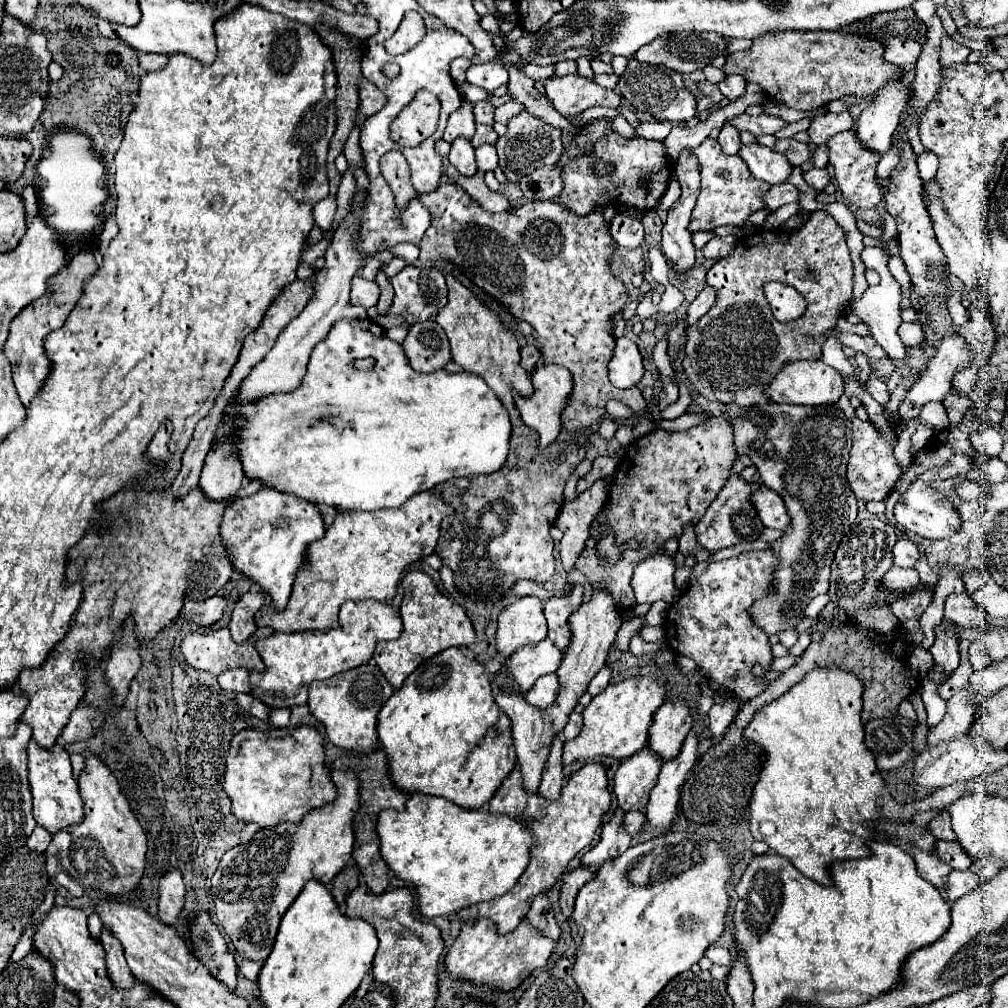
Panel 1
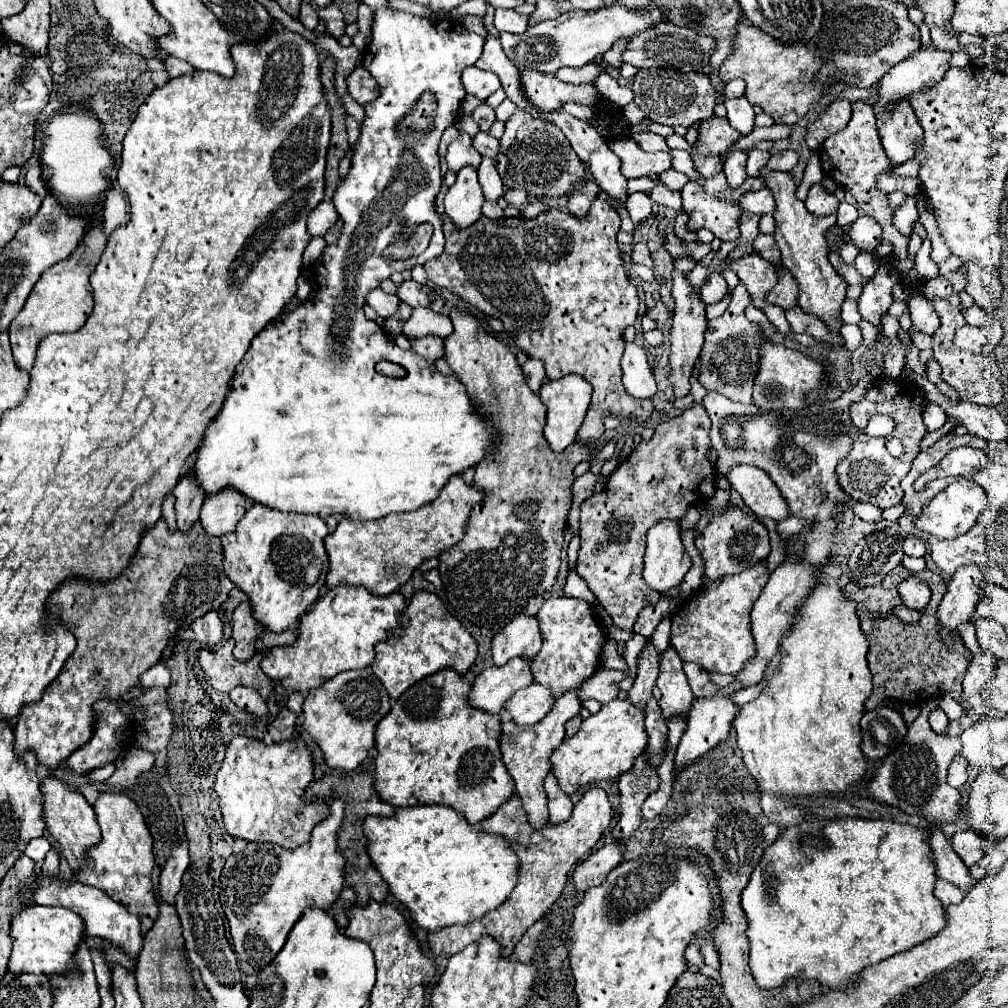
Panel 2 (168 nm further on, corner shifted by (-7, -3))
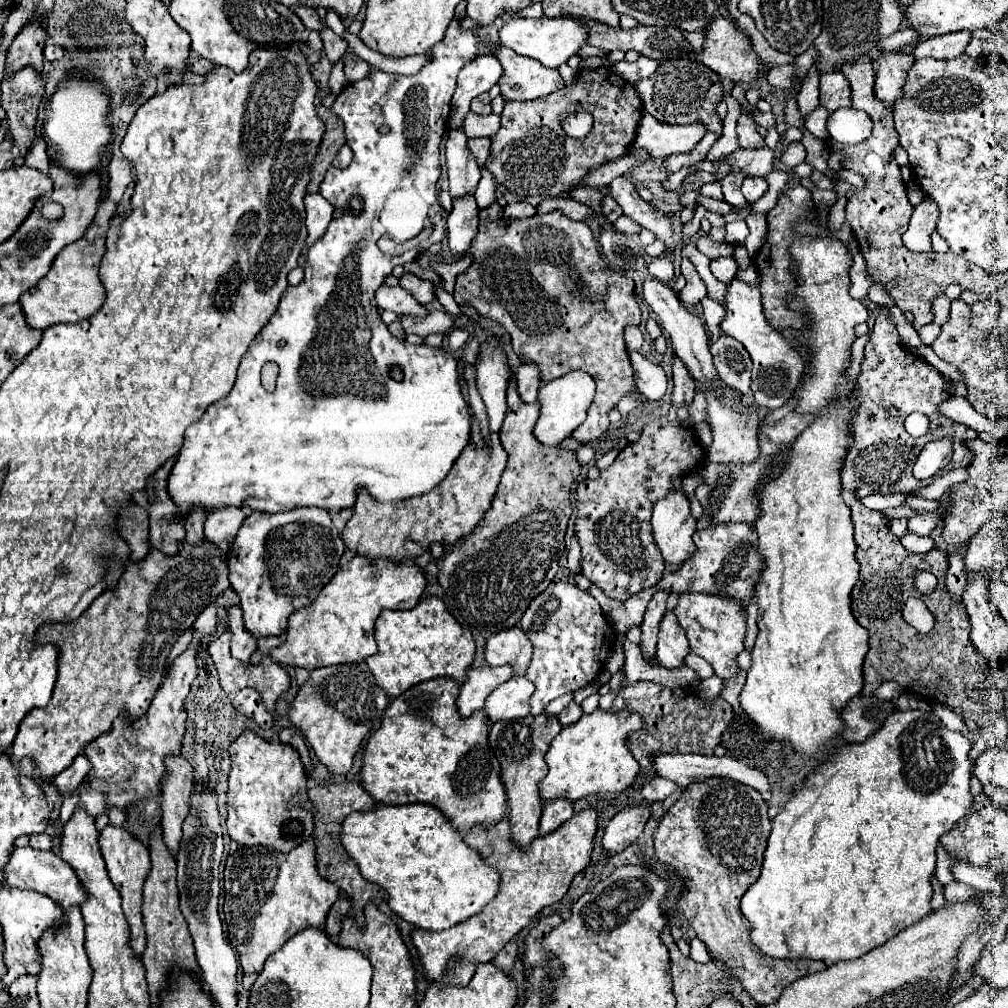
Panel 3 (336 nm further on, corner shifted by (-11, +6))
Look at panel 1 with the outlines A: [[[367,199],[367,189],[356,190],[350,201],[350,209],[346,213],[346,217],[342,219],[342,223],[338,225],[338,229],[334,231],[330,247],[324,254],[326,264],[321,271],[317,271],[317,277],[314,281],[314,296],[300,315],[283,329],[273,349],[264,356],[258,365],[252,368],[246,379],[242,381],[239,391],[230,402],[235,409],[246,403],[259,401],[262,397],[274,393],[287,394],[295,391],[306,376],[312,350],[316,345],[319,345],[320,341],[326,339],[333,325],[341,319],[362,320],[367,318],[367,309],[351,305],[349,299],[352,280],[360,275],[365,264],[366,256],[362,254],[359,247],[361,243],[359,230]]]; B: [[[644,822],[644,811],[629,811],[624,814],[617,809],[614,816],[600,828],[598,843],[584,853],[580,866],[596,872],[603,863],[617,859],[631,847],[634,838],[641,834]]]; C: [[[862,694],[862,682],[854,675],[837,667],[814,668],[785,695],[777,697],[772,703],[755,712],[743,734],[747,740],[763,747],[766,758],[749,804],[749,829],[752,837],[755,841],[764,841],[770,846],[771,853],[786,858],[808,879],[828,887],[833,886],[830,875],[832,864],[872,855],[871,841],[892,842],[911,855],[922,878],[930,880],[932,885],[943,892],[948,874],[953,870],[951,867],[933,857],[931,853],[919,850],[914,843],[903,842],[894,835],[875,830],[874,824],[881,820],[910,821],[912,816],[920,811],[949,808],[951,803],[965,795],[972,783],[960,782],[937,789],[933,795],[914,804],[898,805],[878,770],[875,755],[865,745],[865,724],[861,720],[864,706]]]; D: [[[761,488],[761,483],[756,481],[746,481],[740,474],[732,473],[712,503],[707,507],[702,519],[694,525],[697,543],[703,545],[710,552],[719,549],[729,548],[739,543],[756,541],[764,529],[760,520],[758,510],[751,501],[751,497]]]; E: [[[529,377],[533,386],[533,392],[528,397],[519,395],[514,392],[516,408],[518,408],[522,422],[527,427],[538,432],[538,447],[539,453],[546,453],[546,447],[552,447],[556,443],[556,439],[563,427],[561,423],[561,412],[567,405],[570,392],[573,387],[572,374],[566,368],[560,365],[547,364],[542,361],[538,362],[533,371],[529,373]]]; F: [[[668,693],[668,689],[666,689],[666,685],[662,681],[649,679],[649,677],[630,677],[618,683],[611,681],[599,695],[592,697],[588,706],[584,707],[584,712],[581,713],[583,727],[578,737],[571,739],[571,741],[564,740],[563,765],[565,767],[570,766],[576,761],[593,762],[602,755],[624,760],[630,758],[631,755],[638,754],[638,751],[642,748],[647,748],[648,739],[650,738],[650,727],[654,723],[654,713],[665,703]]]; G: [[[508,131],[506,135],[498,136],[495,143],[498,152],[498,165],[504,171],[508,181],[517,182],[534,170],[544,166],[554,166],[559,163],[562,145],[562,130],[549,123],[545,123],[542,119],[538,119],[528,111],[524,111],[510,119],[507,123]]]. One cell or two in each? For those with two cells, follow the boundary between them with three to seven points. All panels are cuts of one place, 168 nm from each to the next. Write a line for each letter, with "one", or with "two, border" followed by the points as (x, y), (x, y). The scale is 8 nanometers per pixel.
A: one
B: two, border (624, 814), (622, 816), (622, 827), (633, 839)
C: one
D: one
E: one
F: one
G: one

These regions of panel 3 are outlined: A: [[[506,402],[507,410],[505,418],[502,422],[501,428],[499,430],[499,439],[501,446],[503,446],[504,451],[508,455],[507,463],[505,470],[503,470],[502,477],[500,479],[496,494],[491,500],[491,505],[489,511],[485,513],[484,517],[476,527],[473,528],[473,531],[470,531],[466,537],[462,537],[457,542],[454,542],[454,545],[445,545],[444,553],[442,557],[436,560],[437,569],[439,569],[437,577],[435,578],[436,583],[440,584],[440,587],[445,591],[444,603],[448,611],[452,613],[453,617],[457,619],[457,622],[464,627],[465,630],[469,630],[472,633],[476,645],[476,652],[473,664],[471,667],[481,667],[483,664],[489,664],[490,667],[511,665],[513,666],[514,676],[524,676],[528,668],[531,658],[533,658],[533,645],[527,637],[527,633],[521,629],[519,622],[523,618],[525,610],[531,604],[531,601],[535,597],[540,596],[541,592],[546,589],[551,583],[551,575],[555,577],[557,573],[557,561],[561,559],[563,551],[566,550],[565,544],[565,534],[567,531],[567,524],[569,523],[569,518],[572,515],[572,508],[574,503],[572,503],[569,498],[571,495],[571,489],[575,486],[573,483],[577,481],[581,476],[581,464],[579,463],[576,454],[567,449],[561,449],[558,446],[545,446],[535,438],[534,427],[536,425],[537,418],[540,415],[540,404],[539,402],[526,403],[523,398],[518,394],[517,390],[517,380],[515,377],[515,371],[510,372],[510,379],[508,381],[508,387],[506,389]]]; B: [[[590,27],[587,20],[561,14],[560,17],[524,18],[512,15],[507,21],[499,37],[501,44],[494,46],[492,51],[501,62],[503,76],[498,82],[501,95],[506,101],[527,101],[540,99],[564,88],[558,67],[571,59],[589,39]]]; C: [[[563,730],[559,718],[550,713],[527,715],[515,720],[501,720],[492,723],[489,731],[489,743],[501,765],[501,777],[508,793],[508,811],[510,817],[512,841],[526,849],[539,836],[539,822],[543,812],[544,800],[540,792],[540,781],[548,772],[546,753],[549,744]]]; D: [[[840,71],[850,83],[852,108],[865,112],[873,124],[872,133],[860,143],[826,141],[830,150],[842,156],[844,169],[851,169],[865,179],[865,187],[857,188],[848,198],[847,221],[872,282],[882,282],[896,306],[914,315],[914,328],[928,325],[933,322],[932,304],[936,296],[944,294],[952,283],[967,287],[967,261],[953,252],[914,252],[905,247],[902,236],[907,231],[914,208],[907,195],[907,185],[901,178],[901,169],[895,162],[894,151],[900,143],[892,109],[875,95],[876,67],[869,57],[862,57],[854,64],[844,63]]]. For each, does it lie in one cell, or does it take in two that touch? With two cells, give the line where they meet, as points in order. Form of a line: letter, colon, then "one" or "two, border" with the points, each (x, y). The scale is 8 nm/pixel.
A: two, border (518, 624), (516, 623), (498, 630), (486, 640), (484, 645), (484, 659), (486, 663)
B: two, border (499, 44), (510, 48), (518, 54), (529, 56), (548, 68), (557, 69)
C: one
D: one

